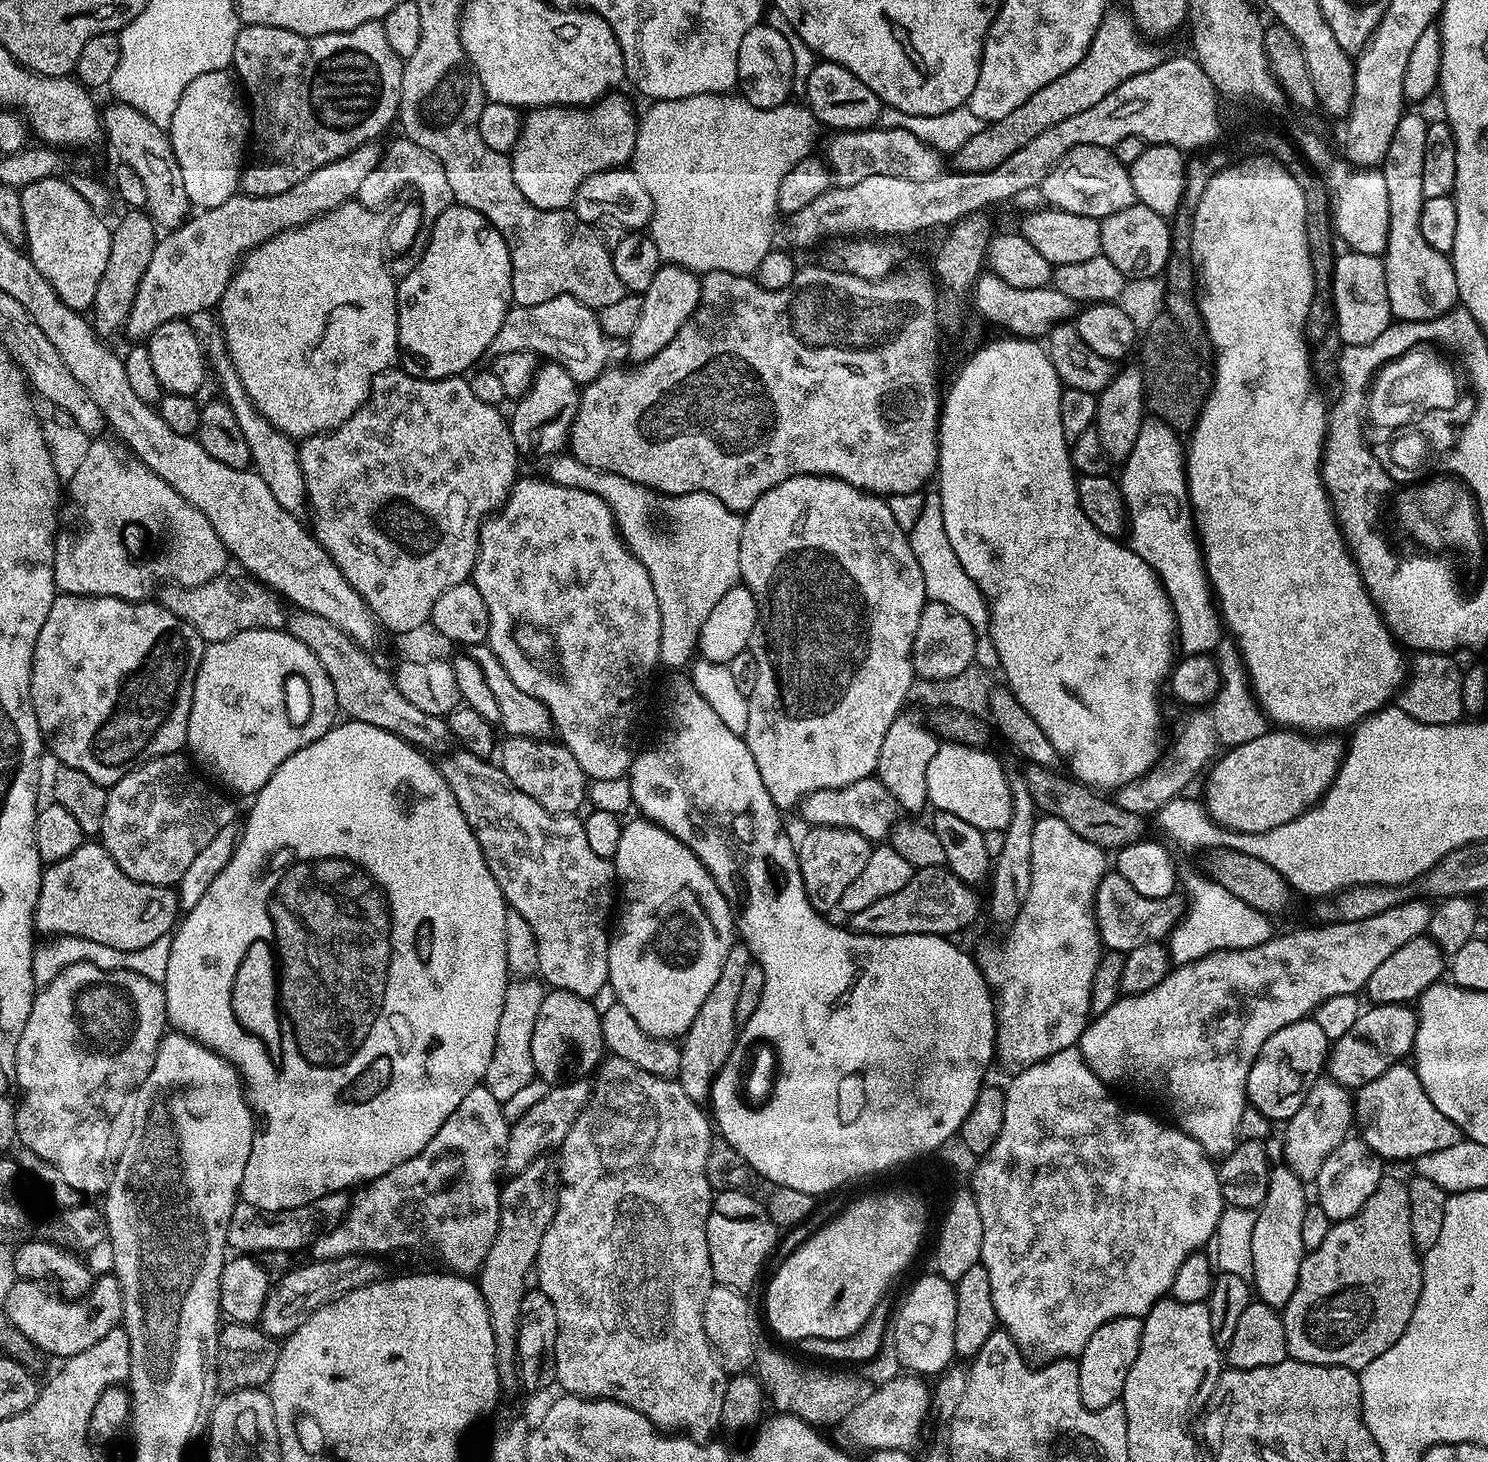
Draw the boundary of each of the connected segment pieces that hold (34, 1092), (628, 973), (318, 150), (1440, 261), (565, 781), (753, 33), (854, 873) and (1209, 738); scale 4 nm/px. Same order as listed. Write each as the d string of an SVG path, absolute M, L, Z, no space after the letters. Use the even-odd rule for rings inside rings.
M77 962L68 964L60 969L60 973L49 984L43 985L32 999L30 1018L26 1018L26 1026L18 1038L16 1047L16 1079L15 1087L18 1089L18 1103L16 1104L16 1135L19 1143L25 1148L34 1150L38 1158L46 1158L74 1186L74 1190L85 1197L96 1196L108 1191L108 1178L110 1175L110 1152L108 1147L112 1144L112 1116L111 1112L124 1100L124 1095L131 1093L150 1074L160 1039L166 1035L166 998L161 985L154 983L137 972L131 972L127 966L112 968L107 972L104 968L95 968L92 962Z
M635 819L624 824L622 838L618 842L618 850L614 857L614 876L618 881L619 895L620 892L624 895L624 905L621 908L619 905L620 921L617 924L615 921L614 931L608 941L608 983L614 986L617 1001L626 1006L626 1010L630 1010L634 1022L638 1022L642 1030L646 1030L652 1036L680 1038L688 1031L690 1022L694 1022L698 1009L702 1002L706 1002L706 994L710 994L714 982L718 982L718 974L722 974L722 962L726 962L726 954L734 943L734 917L722 890L718 890L718 882L714 882L714 878L708 873L708 867L685 844L653 820Z
M368 20L364 24L356 24L354 30L335 32L334 34L322 34L321 36L303 36L302 34L294 34L290 30L282 30L281 28L275 28L274 26L244 24L240 29L238 38L234 38L234 54L232 55L231 67L234 69L235 75L238 77L243 91L246 93L247 99L250 101L250 159L245 163L240 174L240 188L242 189L243 195L246 196L273 196L274 194L282 194L286 190L290 190L290 186L295 186L296 183L302 182L302 178L306 178L306 174L314 174L314 170L318 170L318 166L326 166L330 162L334 162L338 158L350 154L350 150L354 150L358 146L379 141L381 139L379 136L382 135L391 124L393 127L394 121L397 119L400 110L400 91L402 90L404 61L400 59L398 54L394 54L394 50L390 50L390 45L386 43L386 30L384 29L383 23L378 20Z
M1412 110L1405 111L1398 122L1398 130L1394 130L1394 138L1390 142L1390 150L1386 154L1382 171L1386 178L1386 198L1390 198L1390 226L1388 227L1388 245L1383 254L1386 270L1386 294L1390 294L1390 310L1397 321L1433 320L1444 316L1457 307L1460 295L1458 282L1454 278L1452 261L1445 253L1434 250L1422 238L1422 208L1425 200L1422 194L1422 162L1426 158L1426 130L1429 121L1423 120Z
M508 736L499 745L498 756L506 778L522 790L522 794L530 794L538 806L548 812L557 814L576 814L584 804L584 791L590 787L582 766L578 766L578 758L570 754L565 744L555 739L535 740L529 736ZM504 759L504 760L503 760Z
M761 22L746 30L742 46L738 46L738 92L750 106L755 108L777 108L789 103L788 96L794 92L794 57L787 35L779 32L779 27Z
M812 826L807 831L808 833L798 840L796 848L796 857L802 870L802 882L806 886L806 894L812 905L819 912L828 914L831 913L831 908L839 909L842 893L866 866L866 858L870 858L873 845L865 836L849 828Z
M1230 638L1221 639L1214 659L1220 671L1220 689L1216 696L1207 707L1193 711L1196 712L1193 716L1186 717L1177 726L1172 741L1169 744L1167 741L1156 763L1145 776L1115 789L1114 803L1122 810L1130 810L1135 816L1145 818L1151 817L1151 812L1152 815L1159 813L1160 808L1166 806L1166 802L1177 799L1186 784L1199 777L1213 761L1217 755L1216 740L1224 744L1225 749L1237 748L1239 744L1250 742L1263 732L1269 731L1269 721L1256 703L1256 697L1252 695L1248 673L1244 669L1244 659L1240 657L1235 641Z

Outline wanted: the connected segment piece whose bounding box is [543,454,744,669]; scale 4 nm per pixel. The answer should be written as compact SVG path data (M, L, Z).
M571 454L549 456L543 464L543 475L553 484L598 494L598 498L610 506L624 543L640 559L642 566L646 566L650 582L654 582L662 618L660 664L687 669L694 660L702 622L706 622L710 610L718 606L718 598L740 580L738 554L744 525L741 513L730 511L714 498L714 494L691 492L674 496L664 508L664 516L672 526L671 534L667 535L659 532L652 521L653 489L622 478L622 474L599 472L594 466L586 466L586 462L578 462Z

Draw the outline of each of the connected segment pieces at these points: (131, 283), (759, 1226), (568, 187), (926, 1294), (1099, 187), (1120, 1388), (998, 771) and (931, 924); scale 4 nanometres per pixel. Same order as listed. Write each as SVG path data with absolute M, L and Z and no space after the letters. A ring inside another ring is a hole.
M128 210L125 213L120 225L112 228L110 259L106 262L106 271L102 273L102 282L98 282L98 294L94 294L90 309L93 314L90 323L101 338L125 331L142 274L146 274L146 266L150 266L150 258L154 258L158 239L158 229L148 213L144 210Z
M717 1192L712 1201L712 1209L706 1222L706 1246L710 1250L710 1266L715 1283L724 1284L727 1288L748 1290L748 1287L760 1276L772 1247L776 1244L778 1229L776 1223L770 1218L767 1207L760 1204L754 1197L743 1192Z
M609 94L583 108L531 109L523 117L520 136L510 153L522 198L543 212L571 209L586 178L631 161L637 123L637 113L632 113L620 94Z
M929 1274L912 1284L912 1289L904 1296L900 1309L895 1309L891 1329L897 1342L901 1369L921 1377L935 1377L943 1373L953 1363L954 1350L954 1306L956 1290L951 1280Z
M1074 146L1042 178L1038 195L1049 208L1060 208L1070 214L1103 220L1118 210L1137 203L1134 184L1130 182L1129 165L1118 162L1115 151L1102 146Z
M1123 1316L1098 1326L1090 1334L1090 1342L1086 1342L1078 1357L1078 1394L1082 1394L1082 1406L1086 1410L1102 1410L1123 1397L1126 1374L1130 1374L1130 1366L1138 1358L1143 1325L1141 1317Z
M944 742L941 743L938 754L934 754L934 758L930 758L926 766L926 790L929 805L936 812L958 814L962 822L970 822L970 826L980 829L983 833L990 830L1004 830L1012 817L1012 795L1008 785L1009 773L1004 773L999 758L988 751L984 748L972 748L969 744Z
M947 867L917 868L910 882L886 898L878 898L871 906L851 913L850 927L854 932L893 936L894 934L930 934L931 936L955 937L955 932L963 930L976 920L980 912L977 889L959 879Z

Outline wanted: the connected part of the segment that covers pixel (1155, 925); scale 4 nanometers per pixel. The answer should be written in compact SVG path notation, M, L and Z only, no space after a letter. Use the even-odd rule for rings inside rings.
M1105 871L1095 894L1096 928L1101 943L1109 951L1125 953L1145 942L1165 939L1186 911L1185 899L1179 896L1172 893L1166 898L1144 898L1120 872Z

